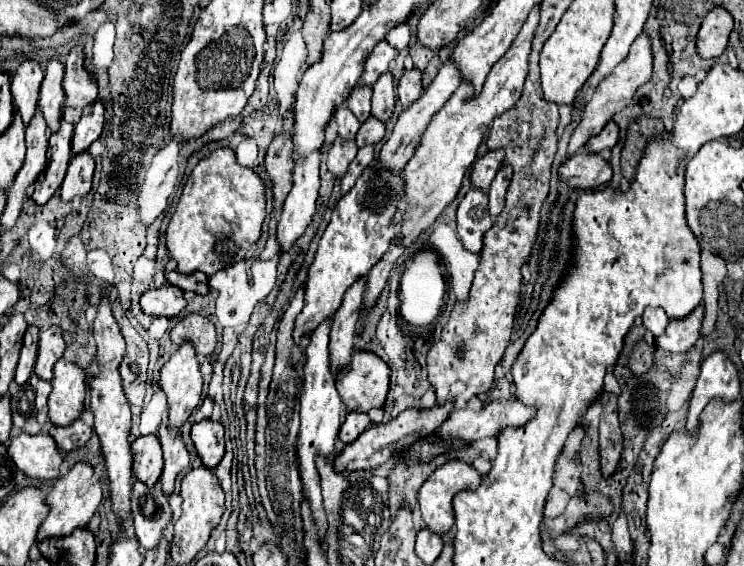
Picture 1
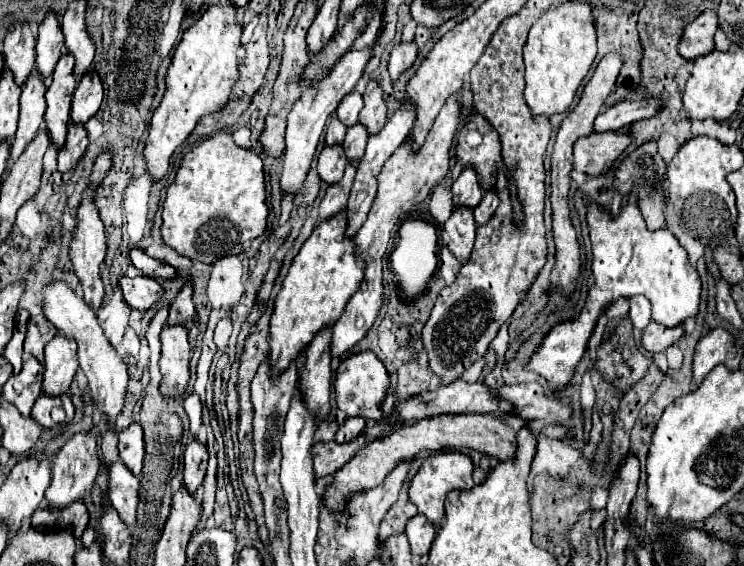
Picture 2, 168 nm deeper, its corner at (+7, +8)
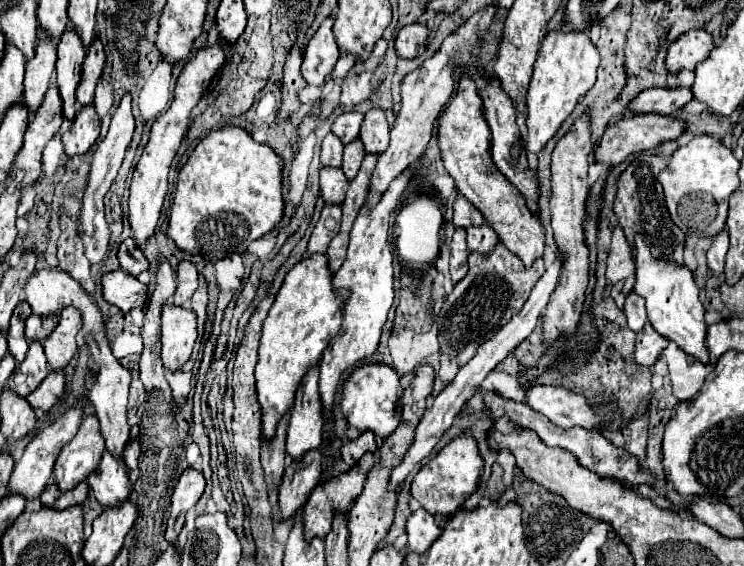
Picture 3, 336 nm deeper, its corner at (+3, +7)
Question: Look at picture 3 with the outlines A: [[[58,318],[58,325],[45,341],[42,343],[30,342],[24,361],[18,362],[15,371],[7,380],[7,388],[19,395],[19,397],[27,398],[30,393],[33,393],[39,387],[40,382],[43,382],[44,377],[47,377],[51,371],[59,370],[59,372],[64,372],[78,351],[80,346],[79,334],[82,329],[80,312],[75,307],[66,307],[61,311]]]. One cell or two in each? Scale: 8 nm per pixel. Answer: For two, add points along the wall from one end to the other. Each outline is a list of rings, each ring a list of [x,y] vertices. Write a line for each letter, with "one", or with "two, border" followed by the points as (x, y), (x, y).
A: two, border (42, 343), (44, 356), (50, 371)

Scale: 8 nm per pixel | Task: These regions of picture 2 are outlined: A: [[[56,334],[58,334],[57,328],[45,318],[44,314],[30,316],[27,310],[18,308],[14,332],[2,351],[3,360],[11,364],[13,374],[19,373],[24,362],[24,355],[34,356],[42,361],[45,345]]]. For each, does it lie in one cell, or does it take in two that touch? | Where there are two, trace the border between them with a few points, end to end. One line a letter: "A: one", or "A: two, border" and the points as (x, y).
A: two, border (30, 316), (26, 321), (26, 332), (23, 340), (23, 351), (25, 353)

